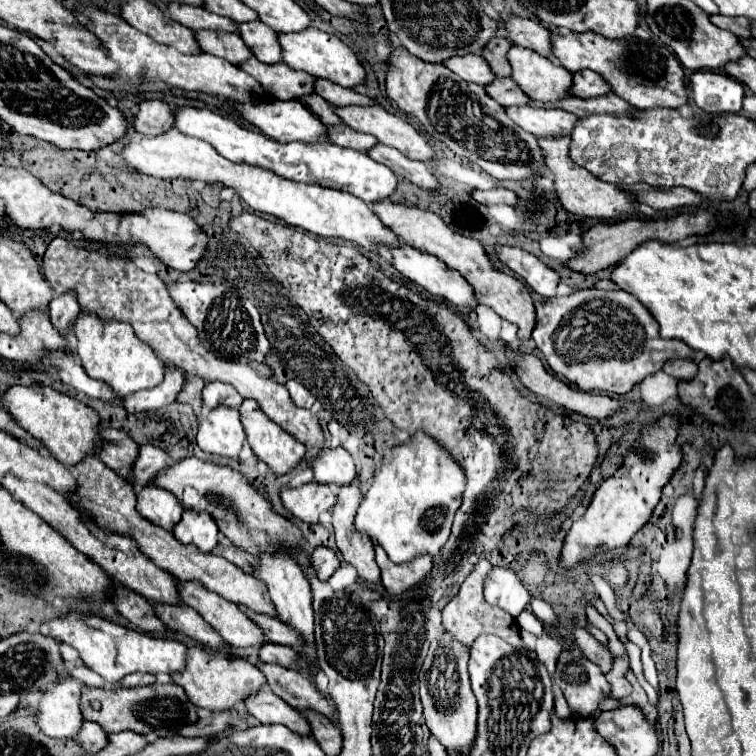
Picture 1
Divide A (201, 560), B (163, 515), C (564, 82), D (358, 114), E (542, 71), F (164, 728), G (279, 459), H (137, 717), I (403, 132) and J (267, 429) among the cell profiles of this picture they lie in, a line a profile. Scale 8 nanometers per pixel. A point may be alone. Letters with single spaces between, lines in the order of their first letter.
A
B
C E
D I
F H
G J

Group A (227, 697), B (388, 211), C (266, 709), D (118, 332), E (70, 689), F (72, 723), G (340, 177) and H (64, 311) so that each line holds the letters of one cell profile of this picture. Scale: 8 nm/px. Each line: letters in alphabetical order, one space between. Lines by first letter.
A
B
C
D
E F
G
H

